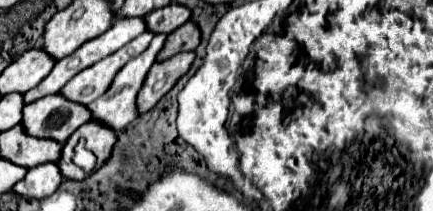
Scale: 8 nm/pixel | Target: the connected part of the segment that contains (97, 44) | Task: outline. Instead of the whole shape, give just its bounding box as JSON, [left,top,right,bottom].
[23,17,145,103]

